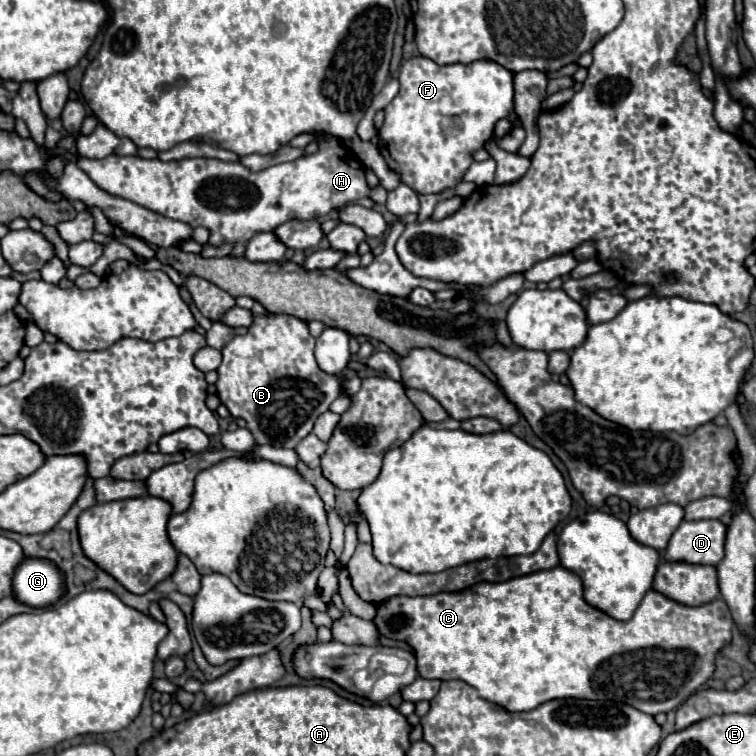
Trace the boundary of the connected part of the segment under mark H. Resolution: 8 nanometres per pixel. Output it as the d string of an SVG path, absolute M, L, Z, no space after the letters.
M338 138L322 140L316 154L276 164L260 172L250 172L240 162L222 162L214 158L162 162L158 158L144 160L140 156L116 154L110 154L102 160L78 158L76 166L108 194L116 194L156 214L180 220L192 228L208 228L208 244L232 244L232 258L244 256L246 244L258 232L270 232L288 220L320 218L360 198L370 198L376 204L384 204L388 194L382 186L368 190L362 162Z

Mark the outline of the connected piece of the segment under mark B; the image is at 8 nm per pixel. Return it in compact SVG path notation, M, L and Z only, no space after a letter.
M262 304L252 306L252 324L242 336L234 336L222 348L222 364L218 366L218 396L232 416L242 416L258 446L270 444L276 448L296 448L296 444L312 432L320 414L340 396L342 374L326 374L314 358L314 336L308 332L308 322L288 314L270 314Z

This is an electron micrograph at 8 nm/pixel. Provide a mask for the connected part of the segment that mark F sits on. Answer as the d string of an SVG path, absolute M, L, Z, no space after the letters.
M416 56L402 62L402 74L398 76L400 92L384 108L386 118L378 130L378 150L384 156L390 170L400 176L400 184L410 186L418 194L438 194L446 188L454 188L462 182L464 172L474 162L472 154L484 148L484 142L492 138L494 124L500 118L508 118L512 112L514 74L492 60L476 60L470 64L446 64L440 66L430 58Z

